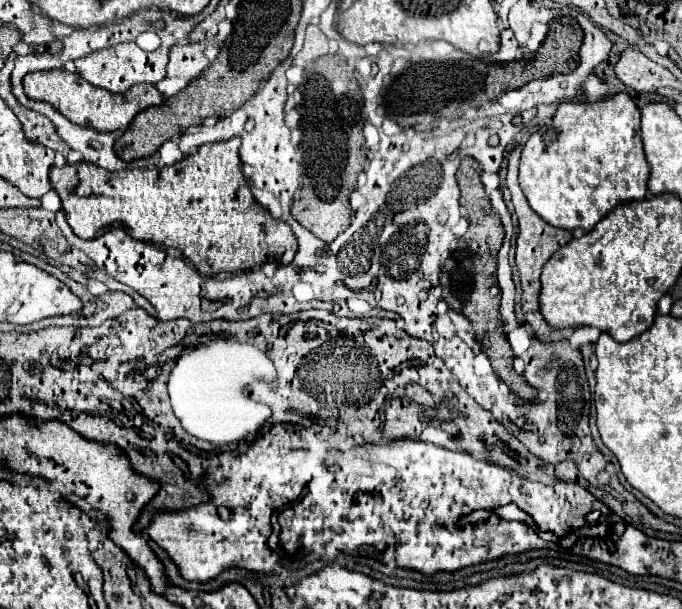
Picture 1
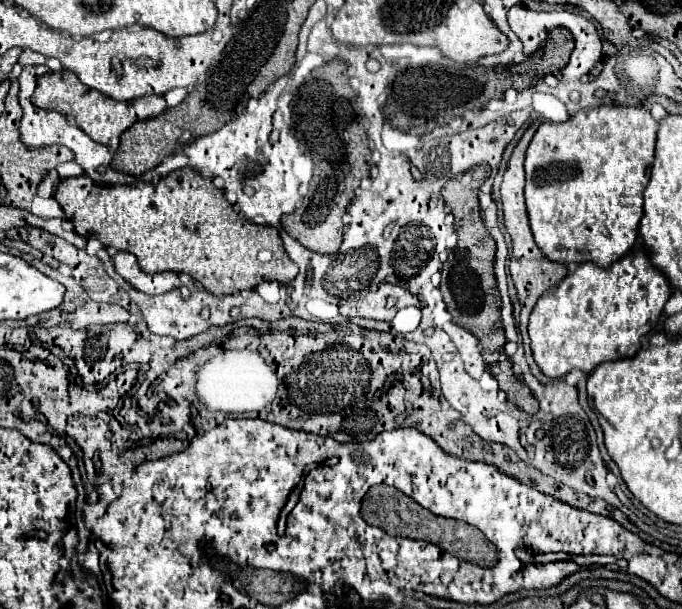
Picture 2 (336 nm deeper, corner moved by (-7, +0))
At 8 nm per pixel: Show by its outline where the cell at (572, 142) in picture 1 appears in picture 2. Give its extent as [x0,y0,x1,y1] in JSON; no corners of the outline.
[526,107,658,267]

